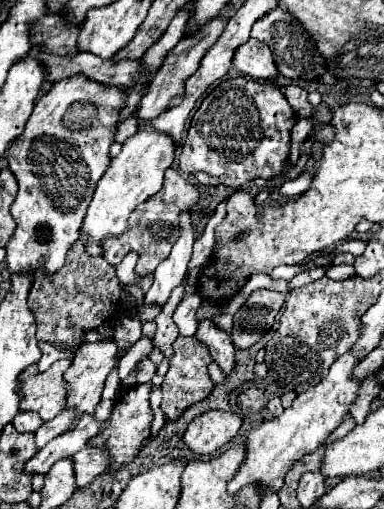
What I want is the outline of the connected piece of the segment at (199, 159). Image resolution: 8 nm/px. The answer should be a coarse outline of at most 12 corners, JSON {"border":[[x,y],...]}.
{"border":[[226,79],[180,153],[238,189],[280,175],[296,115],[276,85]]}

